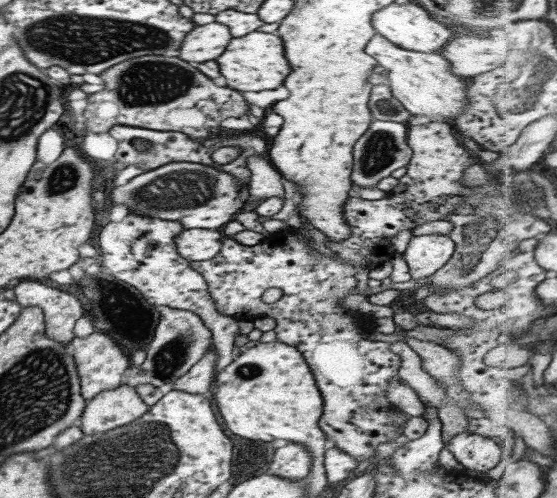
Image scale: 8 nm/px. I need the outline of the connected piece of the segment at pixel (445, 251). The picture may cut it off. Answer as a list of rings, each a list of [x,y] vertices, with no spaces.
[[[441,234],[415,235],[402,254],[411,280],[421,280],[440,269],[453,254],[454,242]]]

